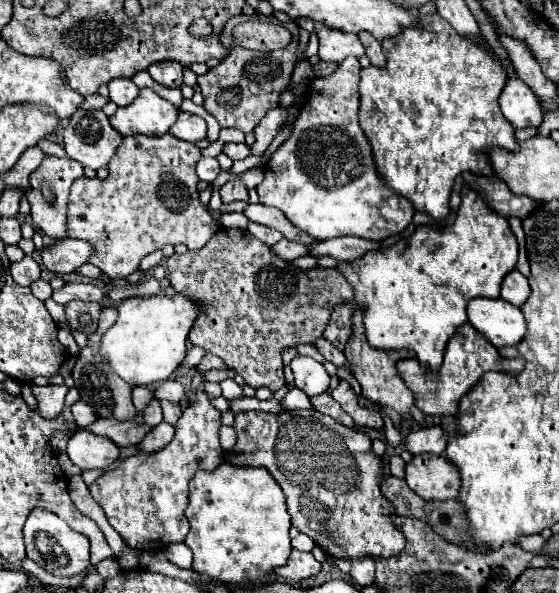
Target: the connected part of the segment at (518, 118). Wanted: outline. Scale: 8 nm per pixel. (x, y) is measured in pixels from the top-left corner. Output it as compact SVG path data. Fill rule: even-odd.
M509 78L499 96L503 116L513 124L513 128L539 126L543 122L543 112L535 94L519 78Z

